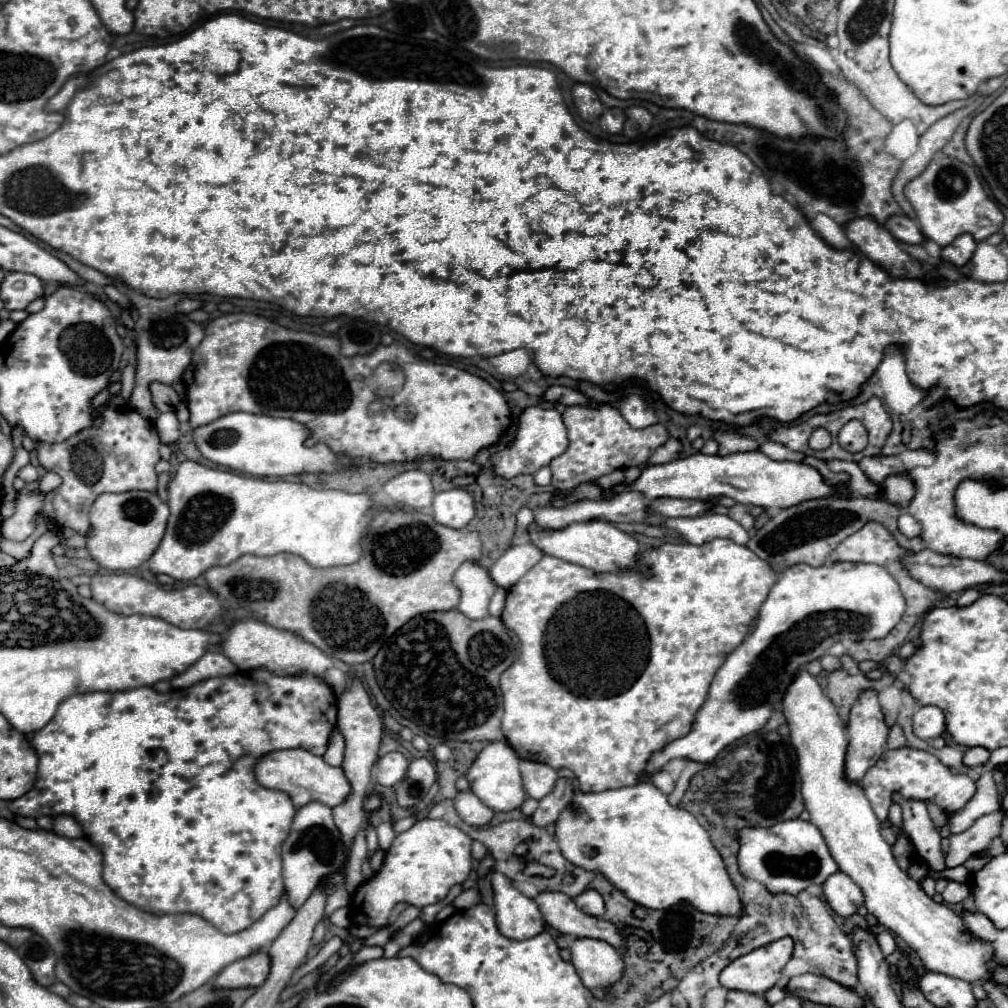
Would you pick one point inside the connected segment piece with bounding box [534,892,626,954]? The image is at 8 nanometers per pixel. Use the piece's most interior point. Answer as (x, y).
(559, 910)

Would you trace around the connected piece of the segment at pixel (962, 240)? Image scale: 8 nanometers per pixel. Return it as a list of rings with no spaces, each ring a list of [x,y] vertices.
[[[962,234],[952,244],[942,248],[942,260],[956,264],[956,266],[964,266],[972,258],[974,250],[976,250],[974,238],[970,234]]]

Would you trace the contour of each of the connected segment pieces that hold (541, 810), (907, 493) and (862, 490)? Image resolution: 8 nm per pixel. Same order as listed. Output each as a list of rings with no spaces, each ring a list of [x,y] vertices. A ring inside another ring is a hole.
[[[558,778],[558,784],[556,784],[554,792],[550,792],[550,796],[542,798],[540,804],[538,804],[538,808],[536,808],[536,812],[532,814],[532,818],[530,818],[532,824],[544,828],[544,826],[556,822],[558,814],[570,804],[570,800],[574,796],[572,792],[574,792],[572,790],[572,780]]]
[[[904,474],[894,476],[894,480],[890,480],[888,488],[884,490],[884,496],[888,496],[888,500],[894,500],[894,504],[906,508],[906,504],[910,504],[914,498],[914,482]]]
[[[830,460],[828,466],[832,472],[848,472],[850,474],[850,482],[846,488],[848,492],[852,492],[856,496],[880,496],[882,494],[882,486],[866,480],[866,476],[858,464],[842,462],[842,460]]]

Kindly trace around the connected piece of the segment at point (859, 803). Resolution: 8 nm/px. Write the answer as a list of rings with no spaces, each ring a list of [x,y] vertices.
[[[806,670],[798,672],[794,684],[790,684],[786,700],[782,700],[782,712],[790,726],[790,742],[798,752],[802,798],[810,812],[810,822],[822,832],[838,870],[846,872],[862,888],[868,912],[874,914],[886,930],[894,932],[914,948],[926,970],[966,982],[992,982],[992,944],[974,938],[958,914],[954,914],[946,904],[938,904],[926,896],[922,886],[898,868],[862,788],[846,782],[844,754],[848,740],[844,724],[818,680]]]

